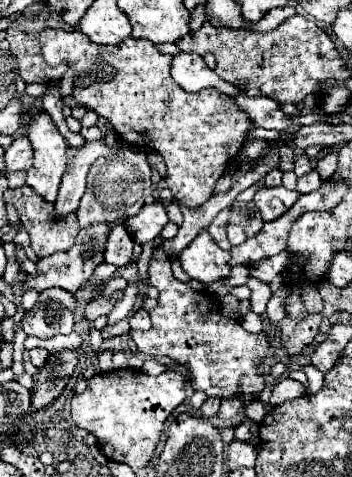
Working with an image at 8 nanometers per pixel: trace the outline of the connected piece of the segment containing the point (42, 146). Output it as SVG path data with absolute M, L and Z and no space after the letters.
M43 109L37 115L29 117L25 137L31 141L31 147L33 147L33 167L27 171L27 185L33 187L33 191L39 193L43 199L53 203L57 199L57 189L59 189L59 183L61 183L61 175L65 173L65 165L67 165L67 157L65 157L67 141L57 131L53 119L49 119L49 113L45 113Z

